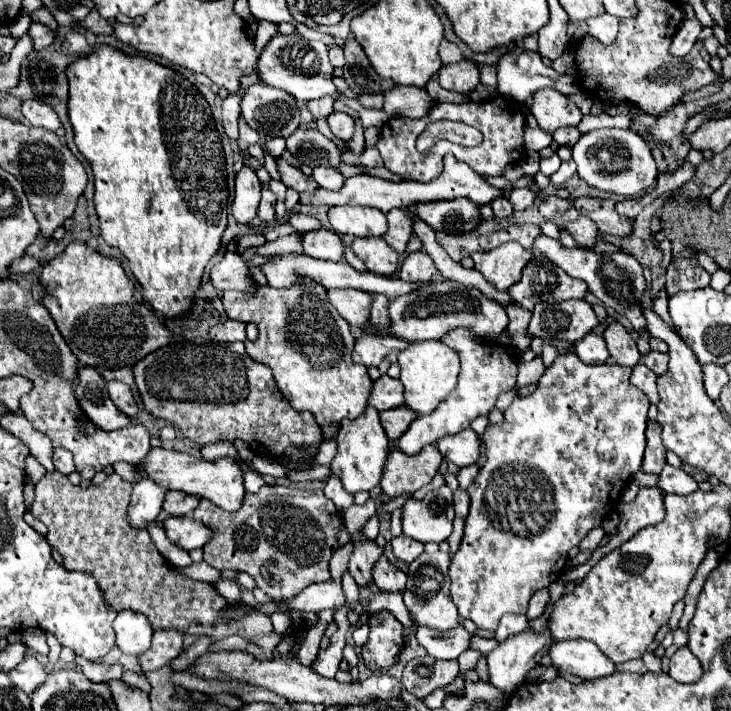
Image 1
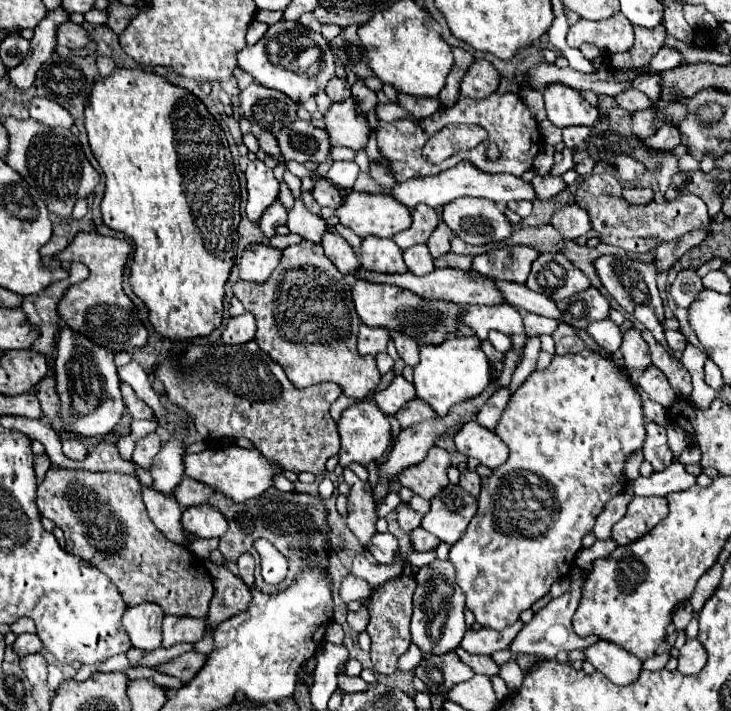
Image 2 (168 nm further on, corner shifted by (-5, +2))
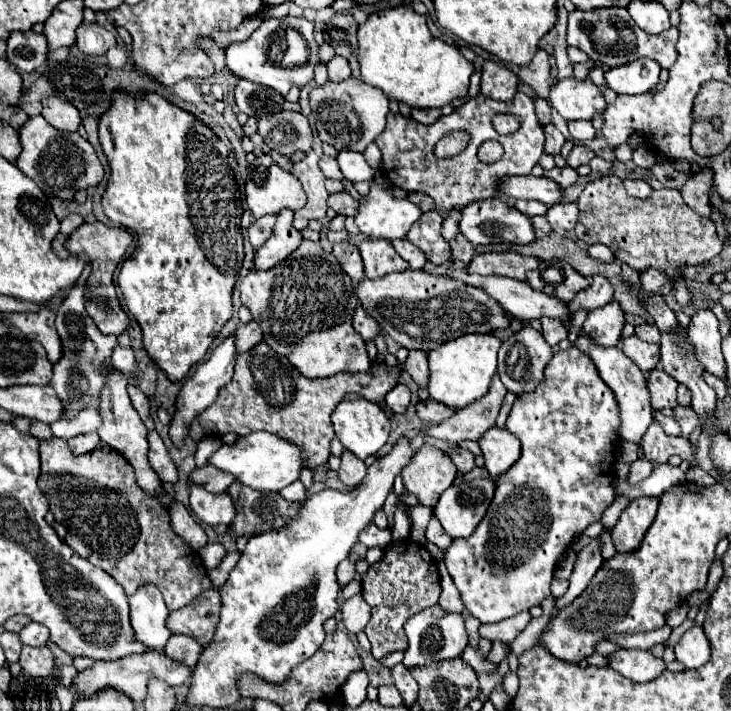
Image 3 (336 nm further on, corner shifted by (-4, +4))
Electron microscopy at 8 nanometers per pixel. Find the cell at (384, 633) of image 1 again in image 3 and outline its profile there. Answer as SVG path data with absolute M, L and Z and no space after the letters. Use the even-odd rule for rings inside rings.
M398 540L386 548L384 560L376 566L370 566L370 570L362 576L362 596L372 608L372 618L364 632L372 642L372 656L376 660L382 660L390 652L404 652L408 648L402 628L404 622L422 608L436 604L440 590L436 562L426 552L424 544L416 544L414 540Z

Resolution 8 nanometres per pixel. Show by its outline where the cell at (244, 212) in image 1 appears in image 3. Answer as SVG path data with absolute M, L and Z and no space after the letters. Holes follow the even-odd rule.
M260 156L250 164L252 176L246 180L246 202L254 218L278 214L282 208L298 210L306 204L300 182L282 170L270 156Z

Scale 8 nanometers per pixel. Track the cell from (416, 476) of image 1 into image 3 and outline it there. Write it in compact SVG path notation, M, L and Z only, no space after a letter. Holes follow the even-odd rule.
M424 444L412 462L402 470L404 486L412 492L422 506L434 506L440 494L452 486L456 478L456 466L450 456L430 444Z

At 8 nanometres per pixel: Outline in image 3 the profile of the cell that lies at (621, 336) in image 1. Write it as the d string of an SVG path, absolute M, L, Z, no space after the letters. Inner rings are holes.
M634 334L628 338L620 338L622 342L622 352L632 358L642 372L650 372L658 366L660 360L660 346L658 344L648 344L644 340L638 340Z

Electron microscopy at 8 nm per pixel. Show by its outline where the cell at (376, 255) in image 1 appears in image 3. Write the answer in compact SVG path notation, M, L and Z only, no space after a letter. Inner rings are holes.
M362 240L358 250L364 260L364 270L368 278L382 278L390 272L404 272L408 270L406 260L402 260L394 246L386 240Z

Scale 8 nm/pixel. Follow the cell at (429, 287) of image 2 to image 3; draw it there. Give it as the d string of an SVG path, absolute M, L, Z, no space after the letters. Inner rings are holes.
M454 270L448 274L450 278L454 280L462 280L464 284L468 286L474 286L474 288L482 288L492 300L496 300L508 314L516 316L518 320L536 320L536 318L542 318L542 316L548 316L548 318L564 318L568 314L568 308L564 302L544 294L544 292L538 292L538 290L532 290L528 282L522 282L522 280L514 280L514 278L504 278L504 276L480 276L480 274L468 274L464 270Z

